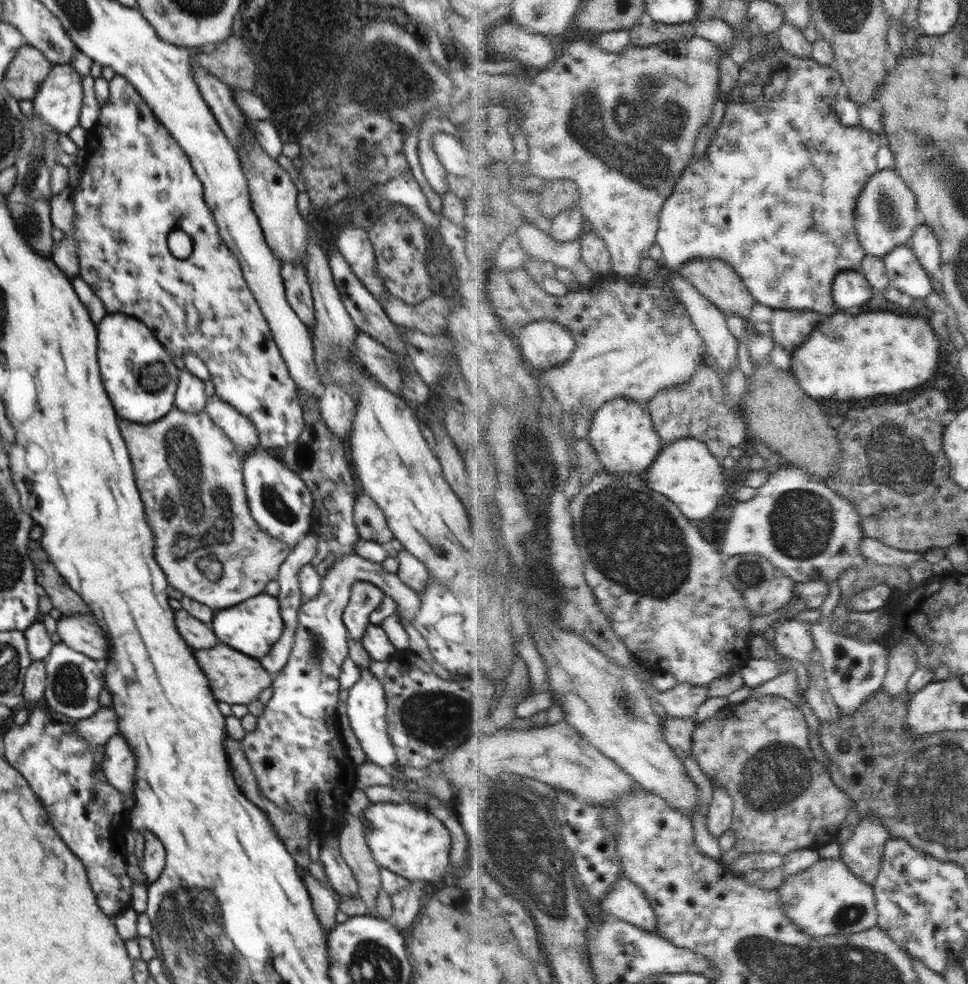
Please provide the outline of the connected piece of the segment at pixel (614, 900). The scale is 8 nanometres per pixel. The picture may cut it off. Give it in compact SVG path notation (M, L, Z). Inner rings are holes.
M626 874L605 901L604 913L613 915L638 927L658 933L659 919L643 889Z

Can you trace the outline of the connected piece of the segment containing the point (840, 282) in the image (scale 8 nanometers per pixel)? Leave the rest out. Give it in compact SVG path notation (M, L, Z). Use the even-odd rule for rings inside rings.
M849 270L836 278L835 297L840 308L854 308L874 298L874 285L862 271Z

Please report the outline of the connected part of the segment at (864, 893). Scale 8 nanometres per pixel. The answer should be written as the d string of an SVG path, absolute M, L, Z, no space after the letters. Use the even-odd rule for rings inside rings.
M821 858L806 870L787 876L780 888L787 914L802 931L818 941L830 935L851 935L879 926L879 898L875 886L855 874L842 858Z

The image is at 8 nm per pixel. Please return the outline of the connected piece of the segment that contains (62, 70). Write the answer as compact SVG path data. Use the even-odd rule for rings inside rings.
M70 63L54 64L31 102L33 112L61 134L79 125L83 76Z

